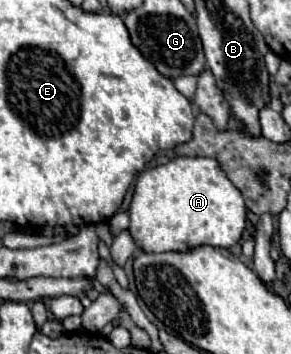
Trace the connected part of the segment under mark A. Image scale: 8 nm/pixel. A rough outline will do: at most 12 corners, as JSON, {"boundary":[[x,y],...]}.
{"boundary":[[215,159],[137,177],[129,233],[145,253],[229,249],[241,193]]}

